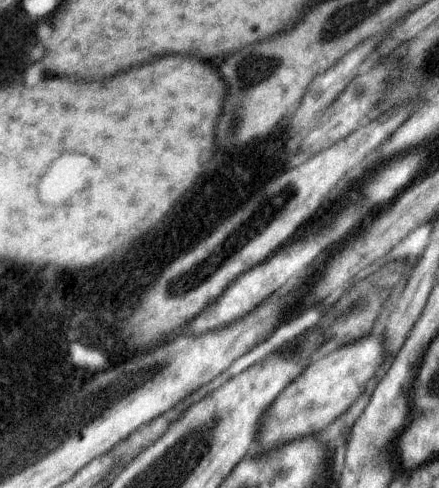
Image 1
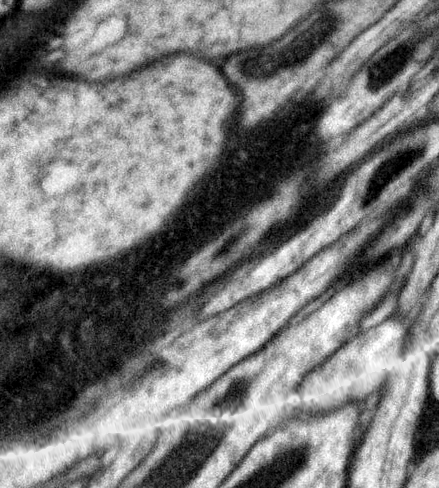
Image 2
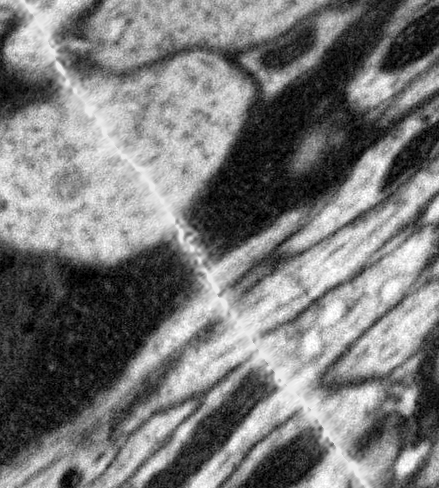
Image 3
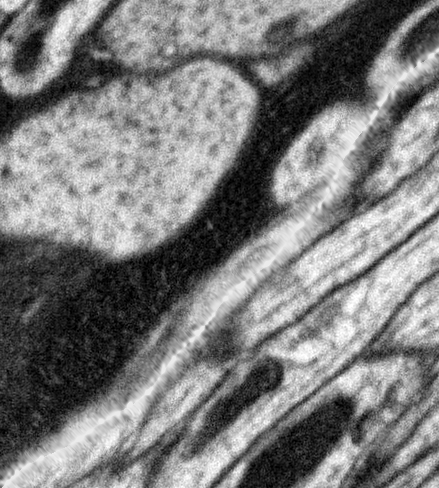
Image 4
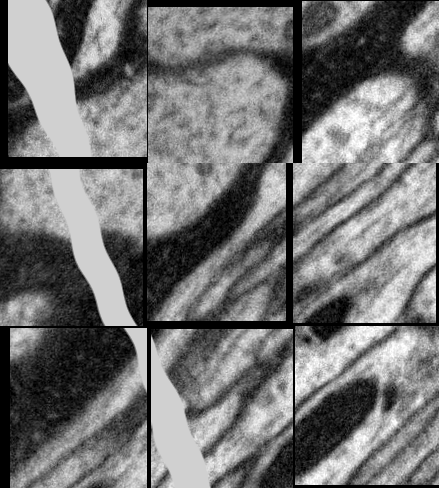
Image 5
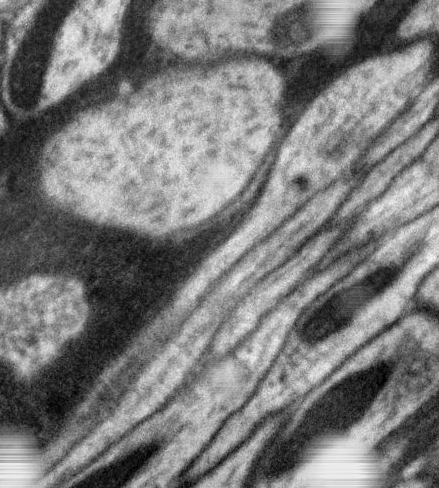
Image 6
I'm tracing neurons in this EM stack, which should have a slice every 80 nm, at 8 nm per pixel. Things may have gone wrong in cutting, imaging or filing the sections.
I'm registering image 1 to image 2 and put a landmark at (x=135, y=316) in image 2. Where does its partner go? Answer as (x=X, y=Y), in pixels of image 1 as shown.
(x=141, y=314)

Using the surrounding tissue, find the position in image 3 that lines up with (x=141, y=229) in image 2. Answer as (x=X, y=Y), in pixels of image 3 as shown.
(x=151, y=230)

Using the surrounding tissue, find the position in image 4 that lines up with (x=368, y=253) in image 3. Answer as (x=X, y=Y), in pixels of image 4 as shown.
(x=376, y=252)

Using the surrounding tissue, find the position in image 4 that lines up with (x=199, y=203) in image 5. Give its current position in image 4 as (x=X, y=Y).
(x=188, y=218)

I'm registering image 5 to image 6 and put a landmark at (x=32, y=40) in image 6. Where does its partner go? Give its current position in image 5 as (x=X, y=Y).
(x=63, y=24)

